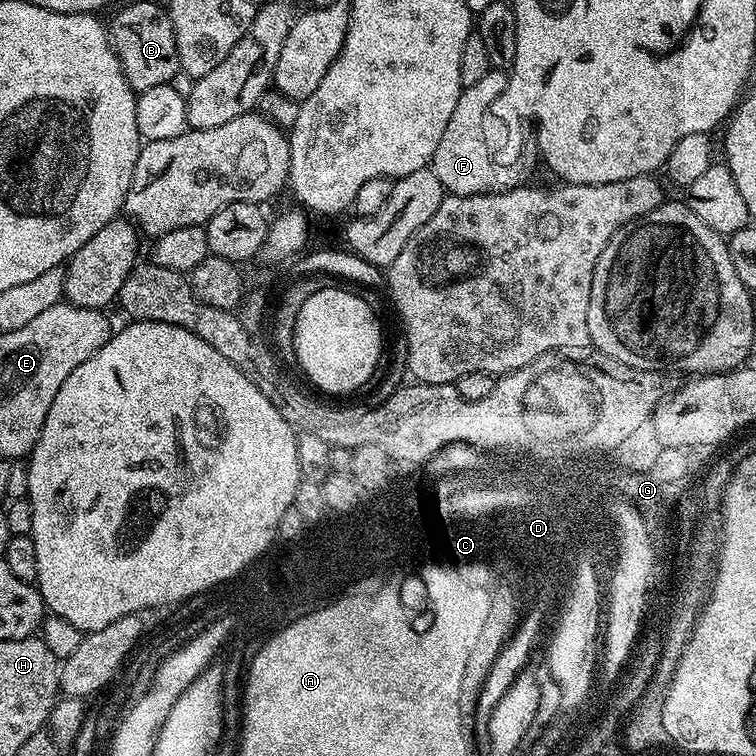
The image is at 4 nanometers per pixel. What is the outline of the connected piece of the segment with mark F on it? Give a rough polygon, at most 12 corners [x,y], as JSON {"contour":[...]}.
{"contour":[[489,69],[463,87],[432,156],[445,193],[503,192],[491,159],[520,162],[520,136],[490,134],[508,85]]}

